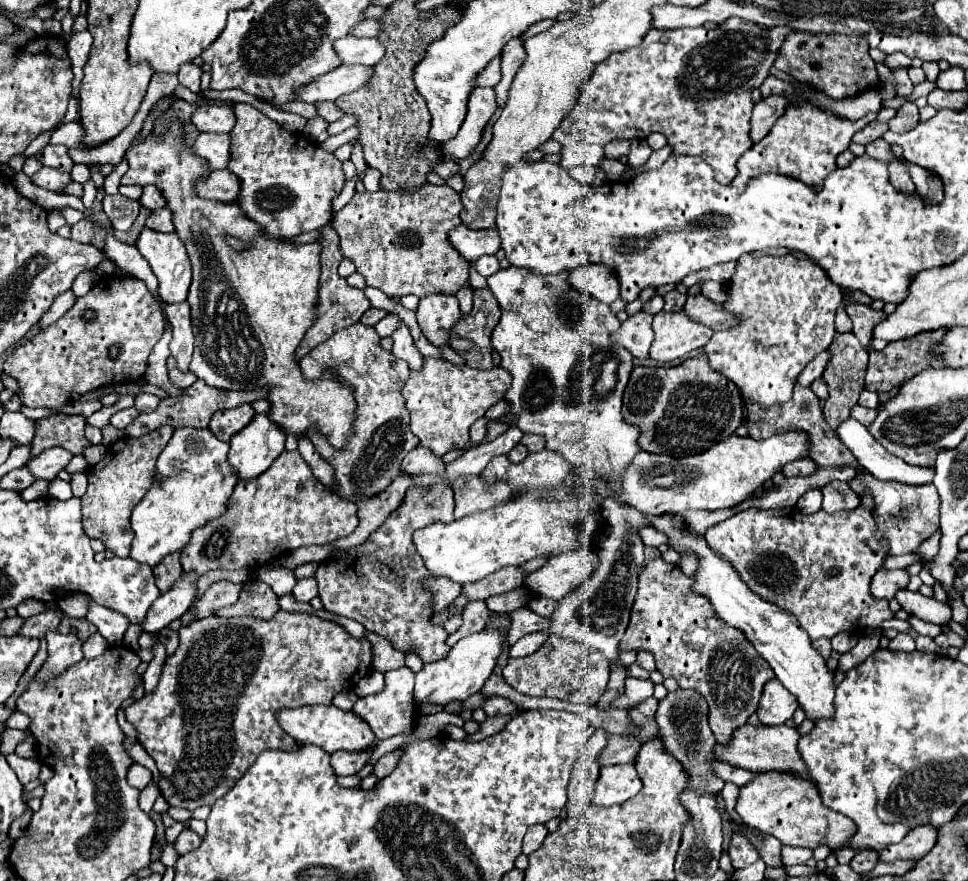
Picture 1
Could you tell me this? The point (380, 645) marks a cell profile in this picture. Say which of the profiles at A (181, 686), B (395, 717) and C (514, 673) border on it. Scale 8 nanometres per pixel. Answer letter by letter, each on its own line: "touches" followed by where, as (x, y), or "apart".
A: touches (371, 652)
B: touches (394, 669)
C: apart

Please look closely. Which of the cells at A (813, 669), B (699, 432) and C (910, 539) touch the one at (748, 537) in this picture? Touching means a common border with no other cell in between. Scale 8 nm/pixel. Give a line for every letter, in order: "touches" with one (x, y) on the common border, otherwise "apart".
A: touches (753, 592)
B: apart
C: touches (874, 533)

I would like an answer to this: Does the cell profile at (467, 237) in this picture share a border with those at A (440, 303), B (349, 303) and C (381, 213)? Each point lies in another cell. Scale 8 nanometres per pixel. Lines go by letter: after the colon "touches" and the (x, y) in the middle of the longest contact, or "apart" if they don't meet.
A: apart
B: apart
C: touches (454, 247)

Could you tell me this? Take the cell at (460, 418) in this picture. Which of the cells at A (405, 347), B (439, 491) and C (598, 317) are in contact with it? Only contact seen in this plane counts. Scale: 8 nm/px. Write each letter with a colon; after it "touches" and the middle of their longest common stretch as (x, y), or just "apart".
A: touches (421, 368)
B: apart
C: touches (510, 376)

